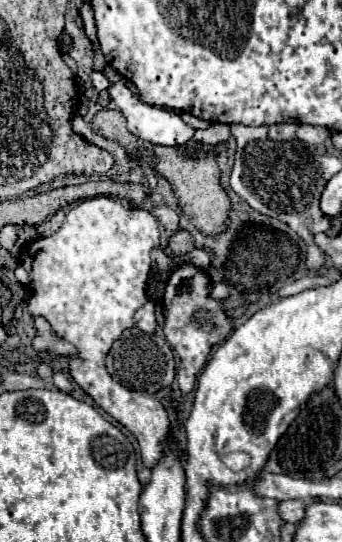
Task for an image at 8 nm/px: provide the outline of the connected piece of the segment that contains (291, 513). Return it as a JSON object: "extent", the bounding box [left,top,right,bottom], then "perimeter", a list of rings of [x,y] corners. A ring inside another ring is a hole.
{"extent":[278,501,306,523],"perimeter":[[[280,501],[278,513],[284,521],[298,523],[298,521],[302,521],[302,505],[306,505],[306,503],[304,501]]]}

